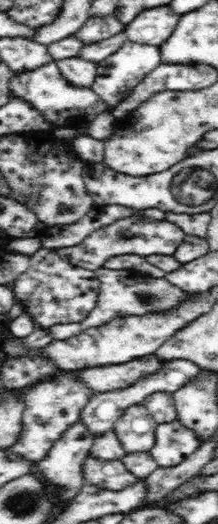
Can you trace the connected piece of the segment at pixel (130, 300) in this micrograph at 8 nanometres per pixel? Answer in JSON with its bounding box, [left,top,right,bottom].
[50,268,192,340]

